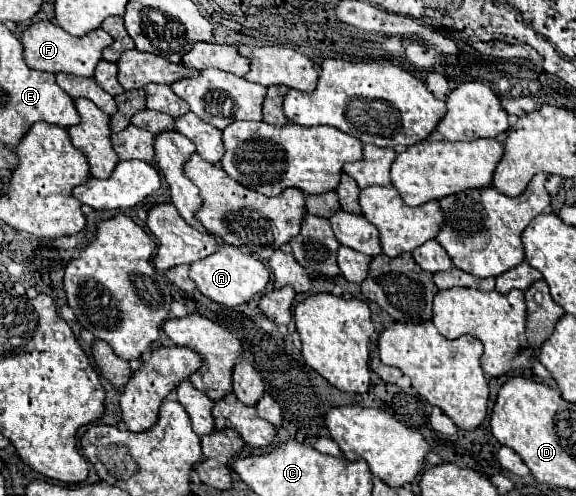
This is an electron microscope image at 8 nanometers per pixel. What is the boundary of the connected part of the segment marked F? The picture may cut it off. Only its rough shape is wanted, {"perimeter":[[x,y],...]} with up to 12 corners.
{"perimeter":[[35,21],[21,35],[31,69],[93,77],[103,29],[83,37],[51,21]]}

